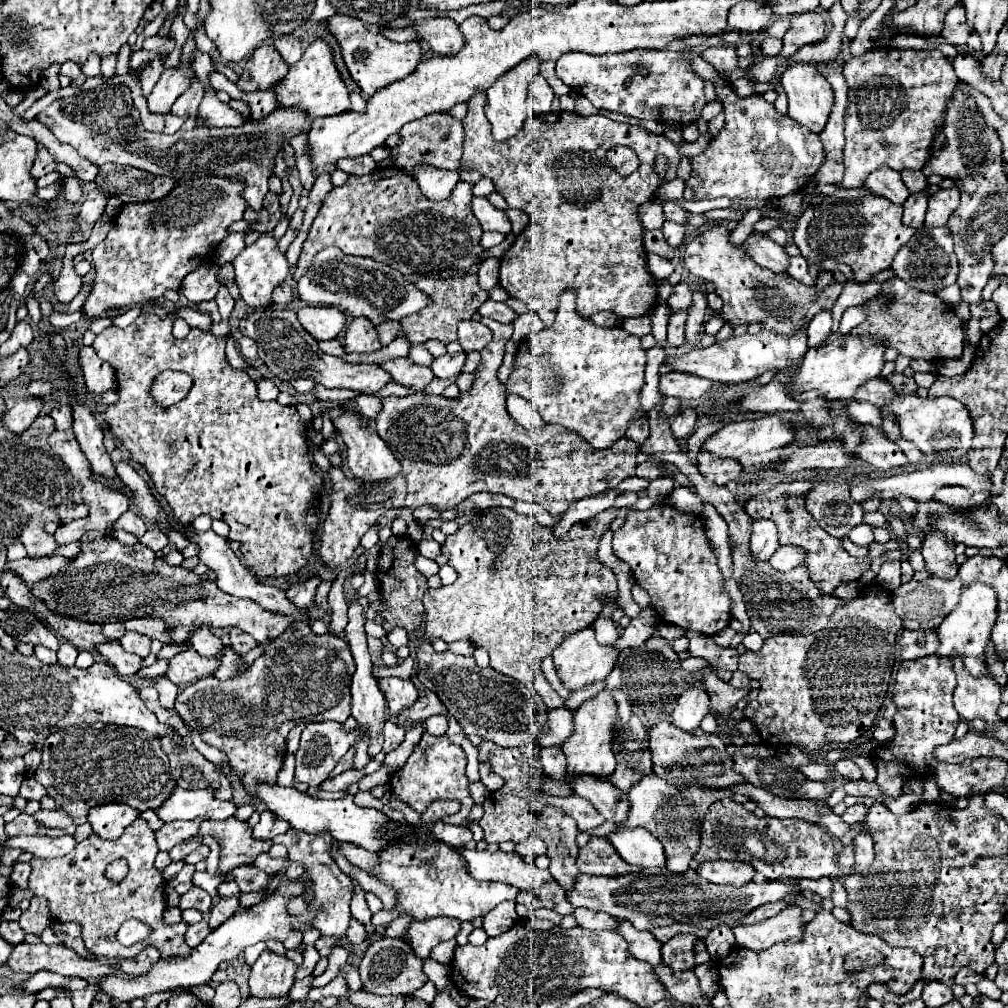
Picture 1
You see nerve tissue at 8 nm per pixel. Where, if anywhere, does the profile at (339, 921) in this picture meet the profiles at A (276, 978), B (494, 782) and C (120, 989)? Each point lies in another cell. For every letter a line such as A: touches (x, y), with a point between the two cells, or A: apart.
A: apart
B: apart
C: touches (314, 914)

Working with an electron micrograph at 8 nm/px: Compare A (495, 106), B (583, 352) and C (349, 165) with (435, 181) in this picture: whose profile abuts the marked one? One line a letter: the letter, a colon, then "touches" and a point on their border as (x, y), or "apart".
A: apart
B: apart
C: apart

